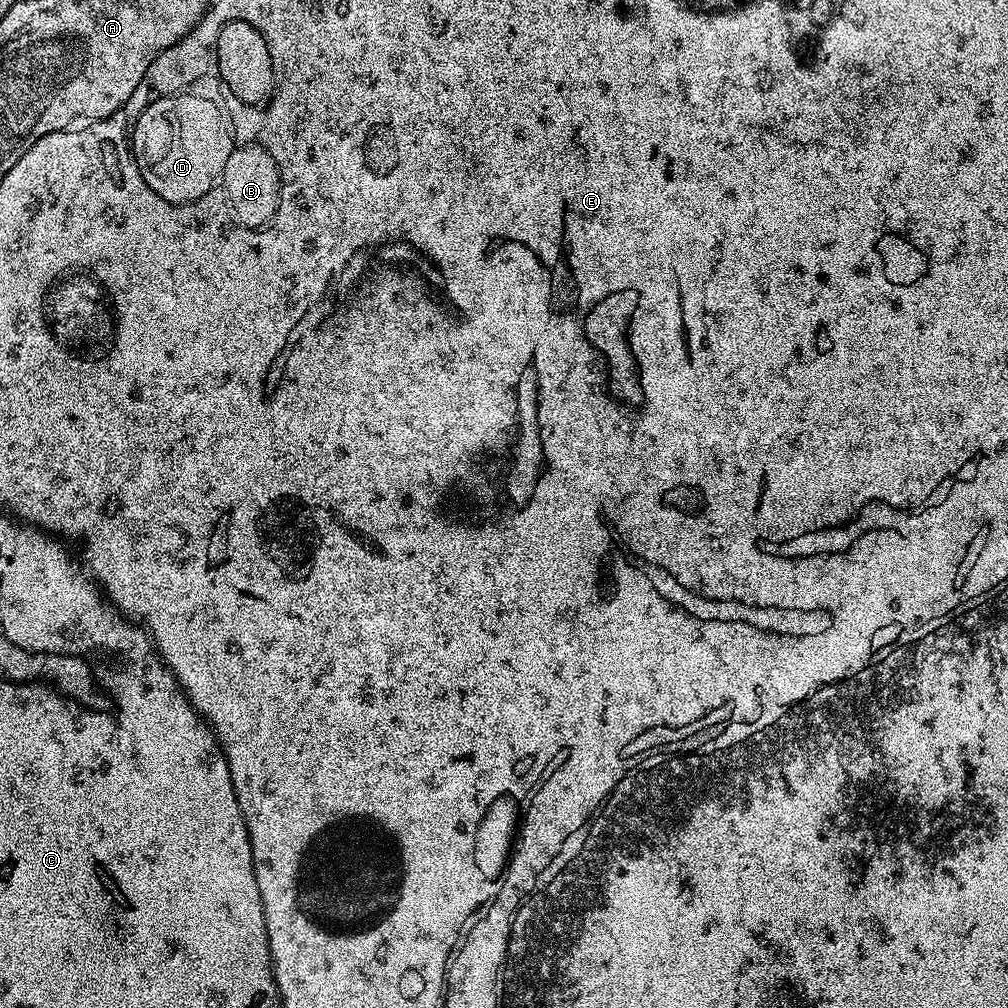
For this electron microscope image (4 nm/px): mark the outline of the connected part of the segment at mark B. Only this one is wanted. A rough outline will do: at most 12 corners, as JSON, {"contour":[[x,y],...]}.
{"contour":[[236,146],[218,188],[229,218],[260,232],[282,206],[283,169]]}

